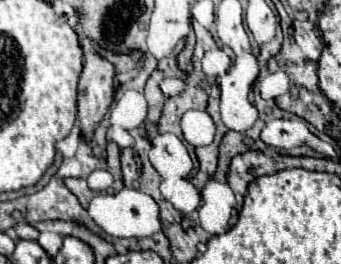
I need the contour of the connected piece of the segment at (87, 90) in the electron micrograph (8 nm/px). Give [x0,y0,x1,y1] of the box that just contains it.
[79,51,115,141]

